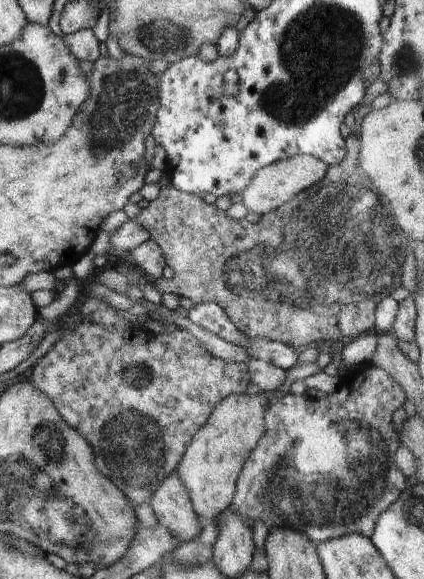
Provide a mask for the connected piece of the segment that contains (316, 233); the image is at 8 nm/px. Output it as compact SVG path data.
M355 127L352 129L353 132L345 139L346 157L344 157L344 161L338 163L338 165L329 166L326 177L323 177L316 187L309 187L296 197L292 197L288 203L284 203L278 209L262 215L258 223L250 223L247 220L240 222L228 217L226 211L218 209L215 205L207 204L201 196L180 191L172 184L162 187L158 197L149 201L148 206L145 209L142 208L140 213L136 215L136 219L133 219L134 223L138 223L140 227L146 229L150 238L160 246L166 265L174 271L174 277L169 280L166 279L164 283L156 283L154 287L163 295L174 294L181 297L188 305L216 302L226 312L232 323L248 338L282 342L297 349L304 349L312 345L338 346L346 338L349 341L360 337L362 334L375 331L374 311L376 305L385 297L390 297L401 286L406 233L397 223L389 204L383 201L377 189L370 183L369 177L361 169L359 163L360 139L357 129Z

